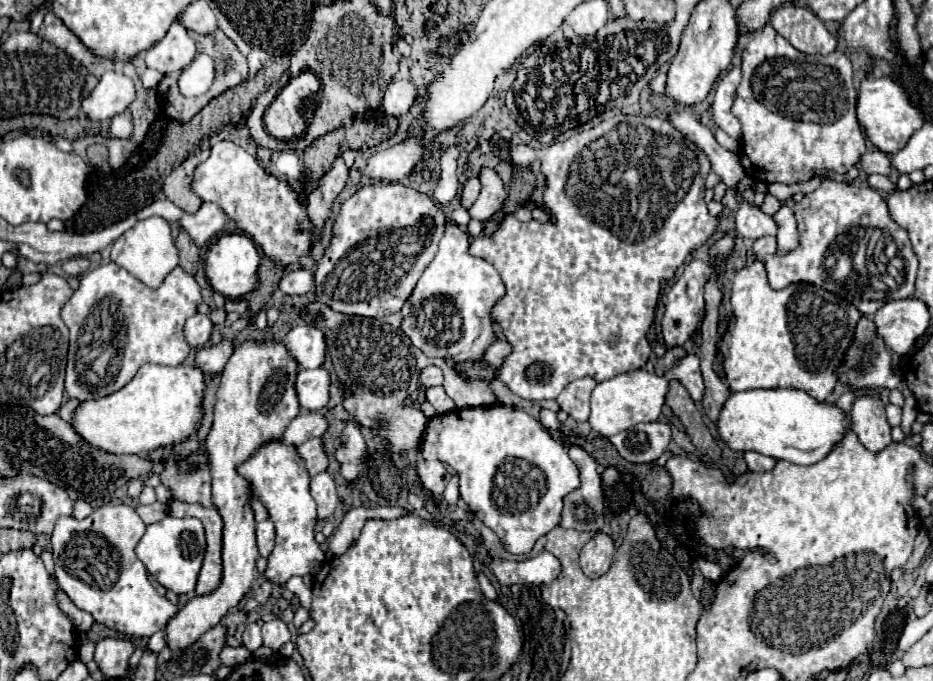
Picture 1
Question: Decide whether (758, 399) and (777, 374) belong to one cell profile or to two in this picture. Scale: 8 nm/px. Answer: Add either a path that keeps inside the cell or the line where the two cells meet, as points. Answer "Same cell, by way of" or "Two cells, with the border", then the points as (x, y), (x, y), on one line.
Two cells, with the border (731, 393), (755, 389), (799, 388), (808, 392), (808, 394), (816, 398), (816, 400), (827, 400)

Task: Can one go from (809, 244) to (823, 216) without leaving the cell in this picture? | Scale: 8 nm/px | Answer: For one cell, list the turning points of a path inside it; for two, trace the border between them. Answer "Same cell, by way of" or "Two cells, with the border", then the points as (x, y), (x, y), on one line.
Same cell, by way of (814, 228)

